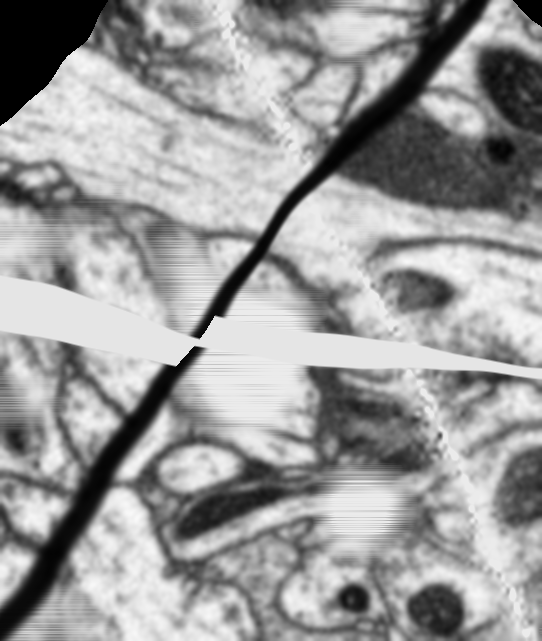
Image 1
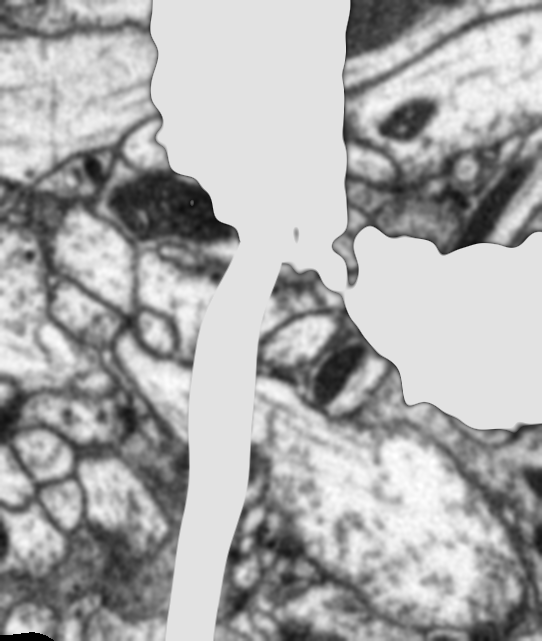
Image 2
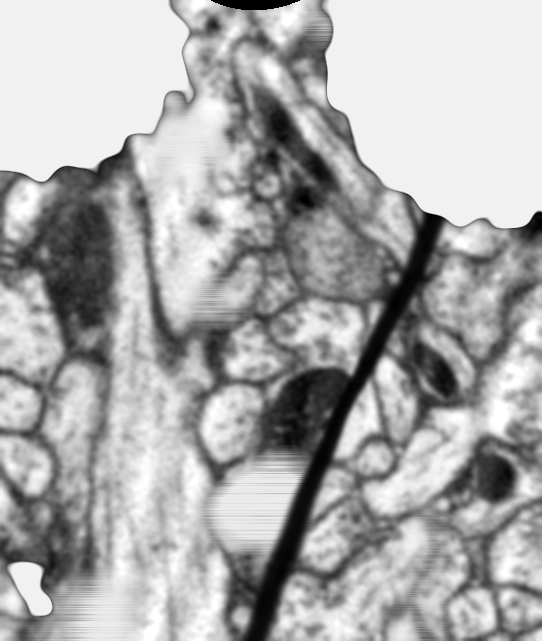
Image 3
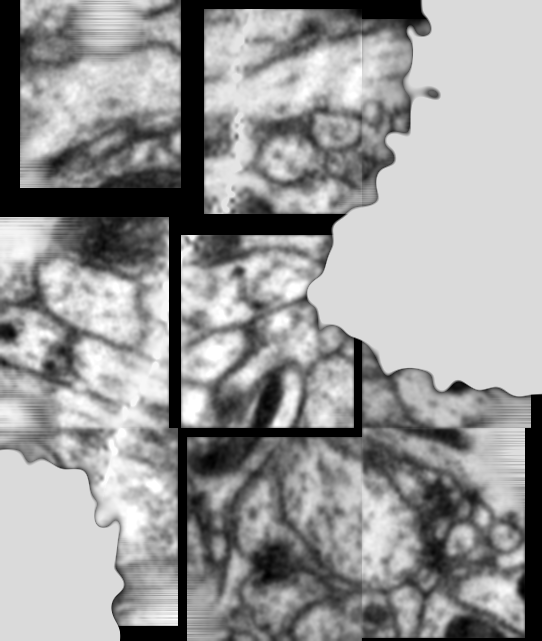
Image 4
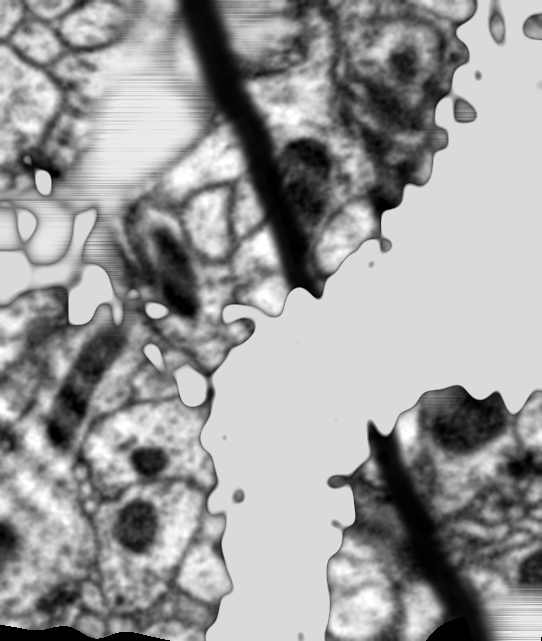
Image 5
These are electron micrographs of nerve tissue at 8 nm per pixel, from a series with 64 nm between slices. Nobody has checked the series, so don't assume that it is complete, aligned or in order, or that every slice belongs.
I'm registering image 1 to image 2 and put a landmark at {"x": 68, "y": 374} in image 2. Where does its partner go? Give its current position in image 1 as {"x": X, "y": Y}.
{"x": 44, "y": 476}

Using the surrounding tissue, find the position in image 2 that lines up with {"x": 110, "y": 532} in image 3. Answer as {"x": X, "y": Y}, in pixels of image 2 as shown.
{"x": 61, "y": 59}

